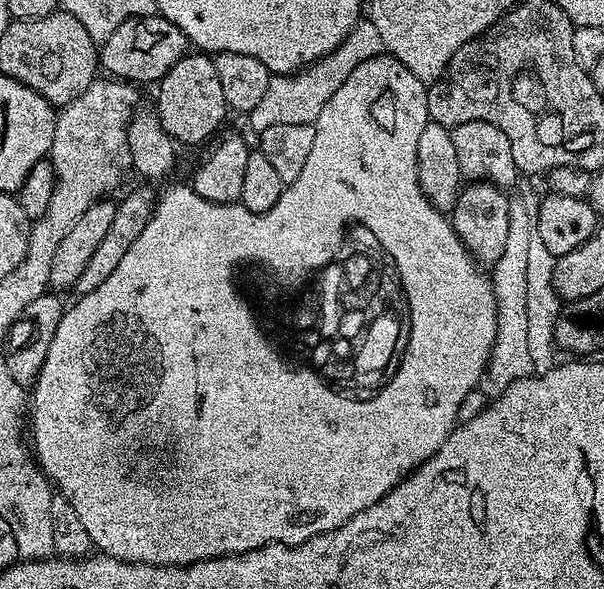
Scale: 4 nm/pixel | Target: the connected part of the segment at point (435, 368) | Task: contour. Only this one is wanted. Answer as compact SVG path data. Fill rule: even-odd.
M387 52L366 60L366 64L358 64L316 118L314 149L310 151L298 180L285 185L278 204L274 204L270 212L255 214L239 204L208 202L193 192L191 185L172 186L164 195L159 195L152 219L146 224L142 236L130 244L130 252L122 256L122 264L114 268L106 284L98 284L94 292L79 295L75 299L77 302L65 309L58 332L54 332L54 340L50 340L46 364L42 364L42 372L30 390L31 445L45 478L54 483L59 497L72 505L80 517L82 528L88 533L89 543L99 553L123 562L188 566L207 558L245 554L272 542L297 546L315 534L337 530L346 524L346 520L382 500L386 492L407 478L427 458L435 456L457 425L459 405L465 391L477 387L488 365L495 342L496 304L489 275L462 245L451 221L432 206L419 187L416 153L422 128L428 121L425 83L420 82L410 68ZM336 214L344 214L344 218L364 218L364 222L384 238L384 246L392 250L394 261L400 262L400 268L404 268L404 282L408 282L408 294L412 294L412 318L416 318L416 330L412 330L412 346L408 346L404 370L396 374L396 382L392 382L380 398L363 404L348 402L343 396L331 394L321 382L312 378L311 372L292 370L292 366L288 366L288 350L294 345L292 330L288 326L288 282L296 282L300 274L308 274L308 266L316 266L316 249L321 246L316 234L332 234L332 218L336 218Z

